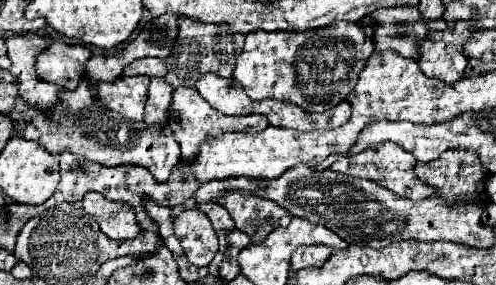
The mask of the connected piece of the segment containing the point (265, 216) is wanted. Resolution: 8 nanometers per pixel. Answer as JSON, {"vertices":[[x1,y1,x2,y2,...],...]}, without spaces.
{"vertices":[[235,191,215,201,231,213,235,227,247,233,253,243,261,243,275,227,285,227,291,221,283,207,247,191]]}

